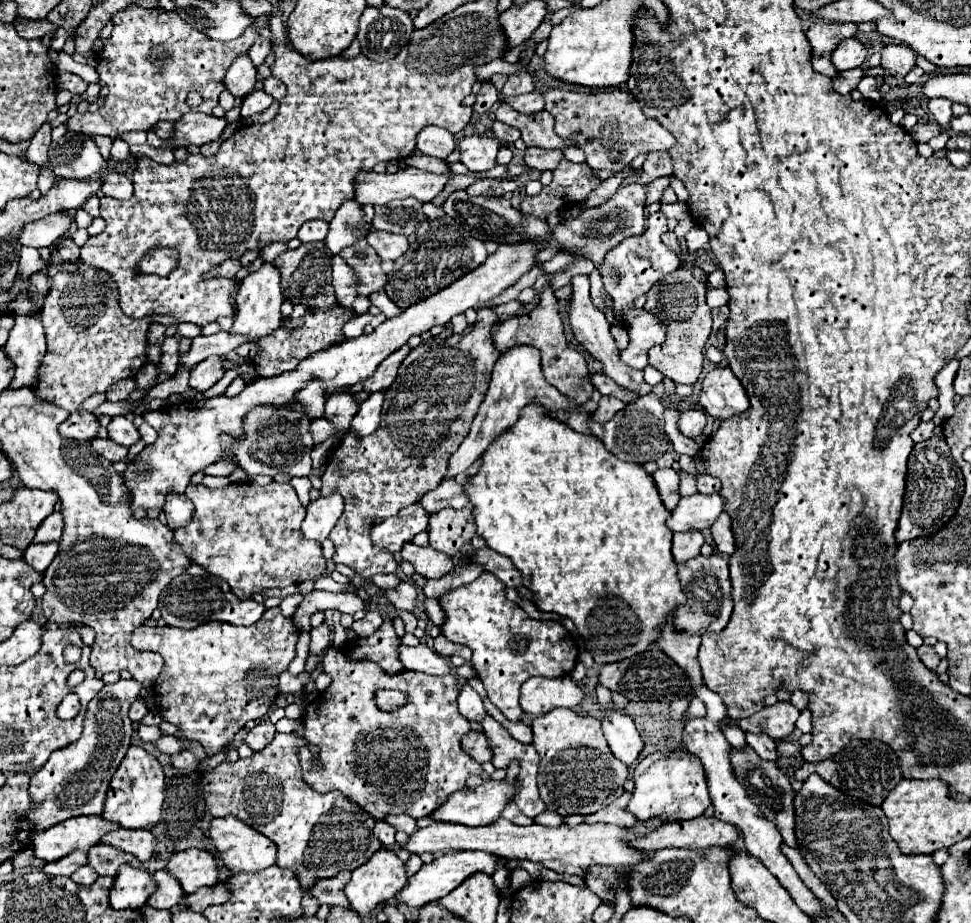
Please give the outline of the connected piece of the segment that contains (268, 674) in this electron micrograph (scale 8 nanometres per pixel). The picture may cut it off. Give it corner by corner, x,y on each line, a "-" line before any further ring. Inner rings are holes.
270,608
262,614
262,620
252,626
232,626
226,622
212,621
210,624
200,624
194,630
170,628
170,626
138,626
132,632
132,644
138,650
154,650
164,658
164,668
154,684
156,694
162,694
160,714
164,720
176,724
180,732
176,736
200,742
208,756
224,750
224,746
234,738
234,734
250,720
260,720
272,700
276,698
276,676
288,668
292,658
296,656
294,646
298,642
298,628
292,620
286,620
280,608
-
250,672
258,674
258,680
250,682

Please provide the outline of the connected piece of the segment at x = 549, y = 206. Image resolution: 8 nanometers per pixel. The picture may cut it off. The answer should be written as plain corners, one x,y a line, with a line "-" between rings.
562,158
554,170
552,184
544,186
538,196
522,198
520,214
546,220
550,212
564,212
568,204
584,200
600,182
588,164
574,164

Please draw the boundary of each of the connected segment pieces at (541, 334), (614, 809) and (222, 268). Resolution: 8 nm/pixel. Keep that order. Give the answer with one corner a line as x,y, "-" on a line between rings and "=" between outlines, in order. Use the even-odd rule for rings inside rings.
546,286
540,292
538,308
534,308
528,314
514,316
514,318
498,322
494,326
492,336
494,336
494,344
498,346
500,352
506,352
510,348
510,344
530,344
530,346
536,346
542,352
542,372
544,372
544,378
550,380
552,386
556,386
562,394
570,396
578,404
584,404
590,398
594,386
590,382
590,372
588,372
586,358
578,350
568,346
568,342
564,338
564,322
560,318
560,304
558,304
558,300
556,300
556,296
554,296
550,286
=
624,792
618,800
614,800
614,804
608,804
606,808
586,816
586,822
590,822
590,824
606,822
606,824
616,824
616,826
624,826
624,828
634,826
636,824
636,816
626,810
630,798
632,798
632,792
=
232,258
232,260
226,260
222,262
218,268
214,268
210,274
212,276
226,276
226,278
234,278
238,274
238,270
242,268
240,260
238,258

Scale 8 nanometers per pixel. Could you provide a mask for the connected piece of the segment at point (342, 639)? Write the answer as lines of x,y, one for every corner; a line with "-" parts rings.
335,610
332,617
334,627
334,636
332,639
332,643
335,647
342,647
348,641
345,628
340,623
341,616
342,613
338,610

